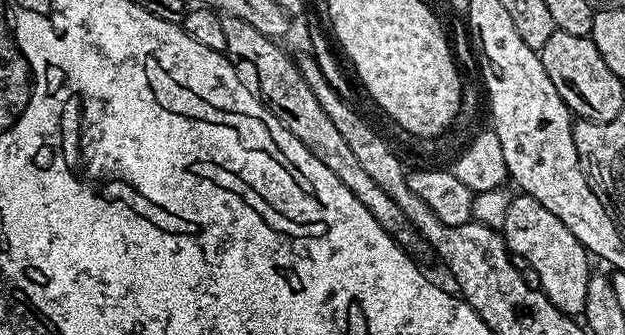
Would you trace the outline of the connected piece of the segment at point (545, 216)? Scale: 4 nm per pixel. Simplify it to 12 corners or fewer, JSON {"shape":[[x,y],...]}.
{"shape":[[511,196],[500,232],[562,313],[581,315],[592,258],[552,211]]}

